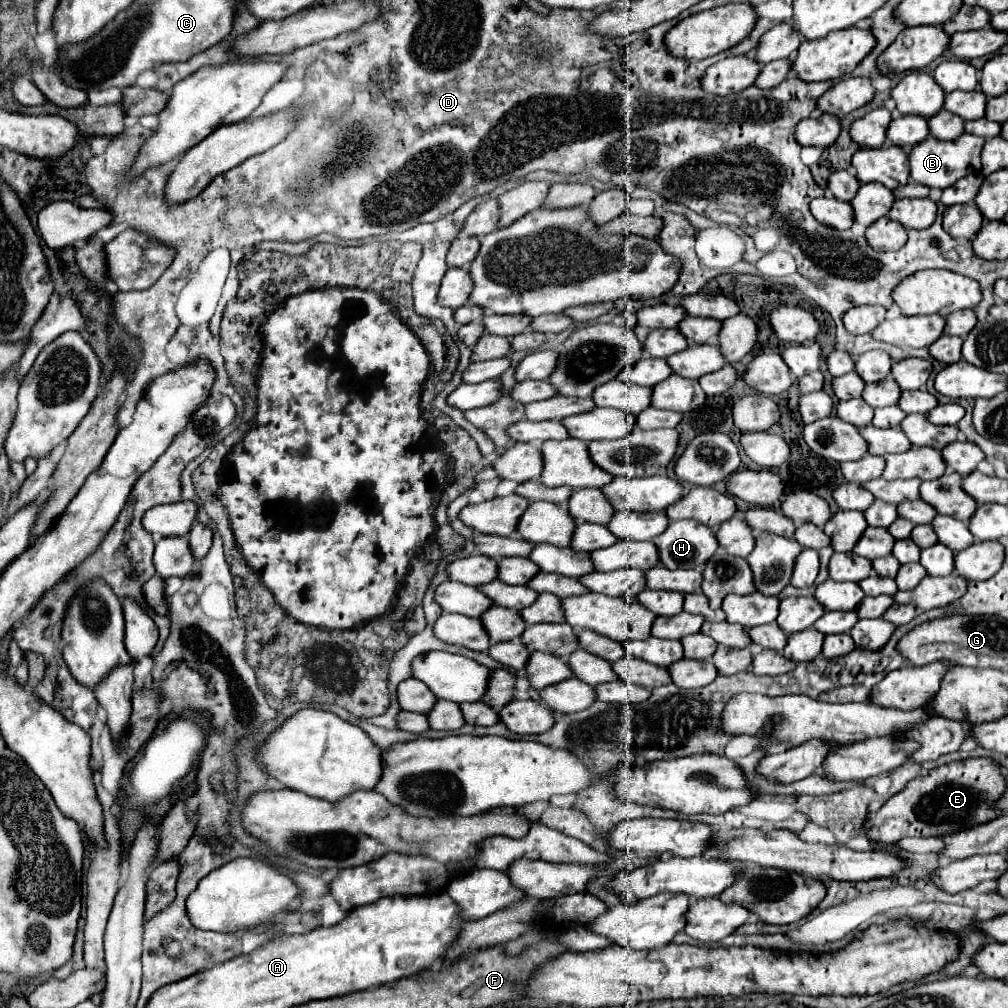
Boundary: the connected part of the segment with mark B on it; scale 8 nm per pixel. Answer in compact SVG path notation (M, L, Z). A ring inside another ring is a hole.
M961 134L957 140L949 140L949 142L925 138L917 146L913 146L913 150L909 154L909 166L911 166L909 176L911 176L911 180L915 180L919 184L943 190L949 184L953 184L955 180L981 170L983 144L985 144L985 140L981 136L969 136L969 134Z

